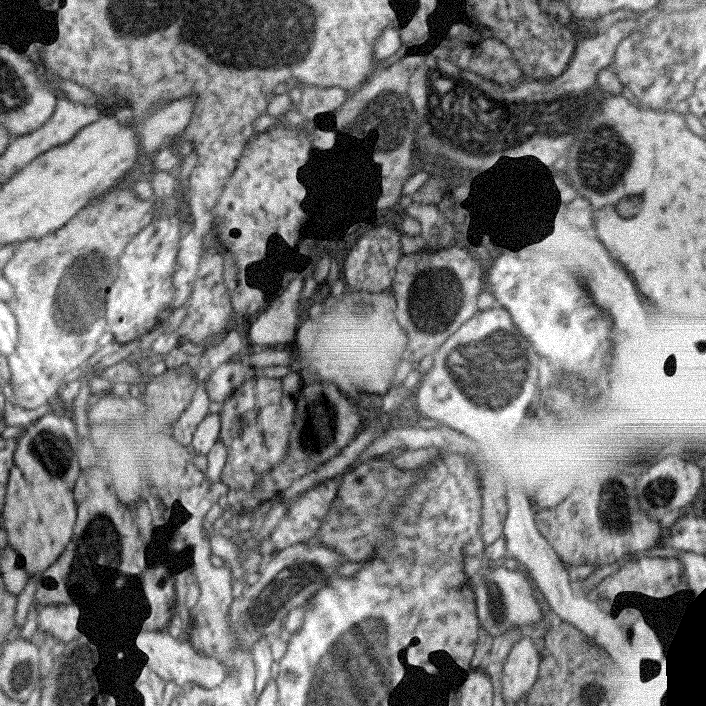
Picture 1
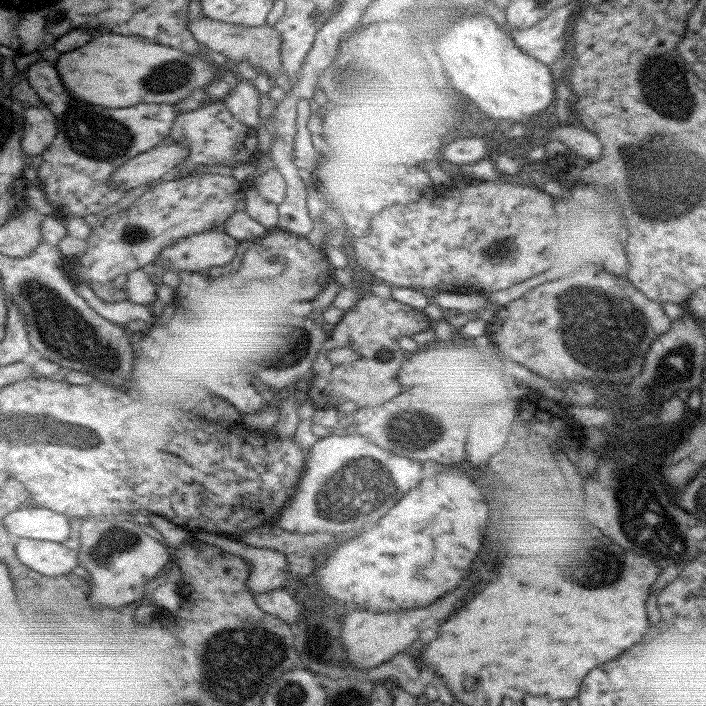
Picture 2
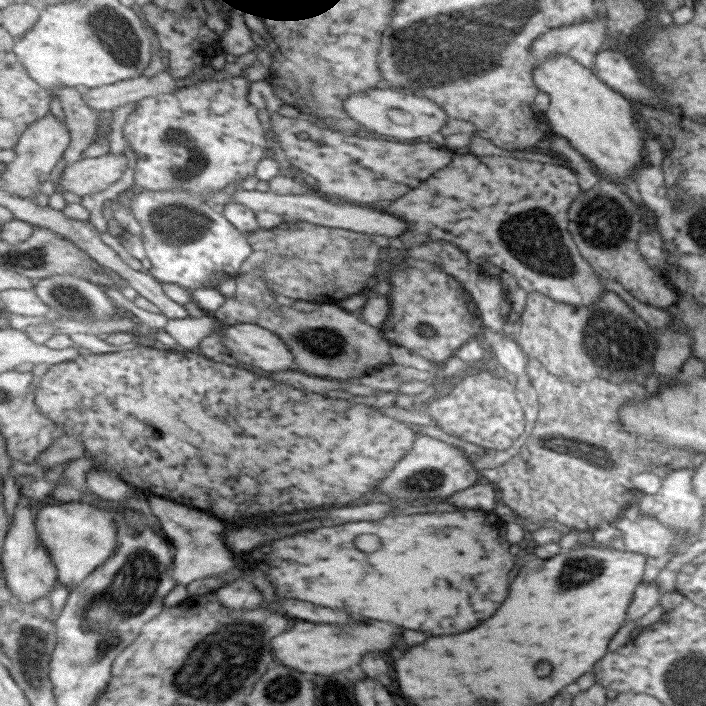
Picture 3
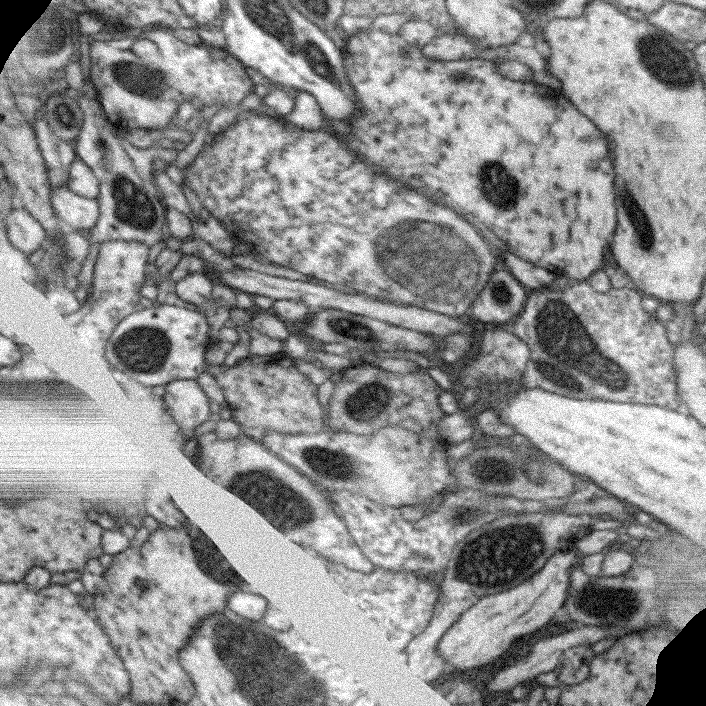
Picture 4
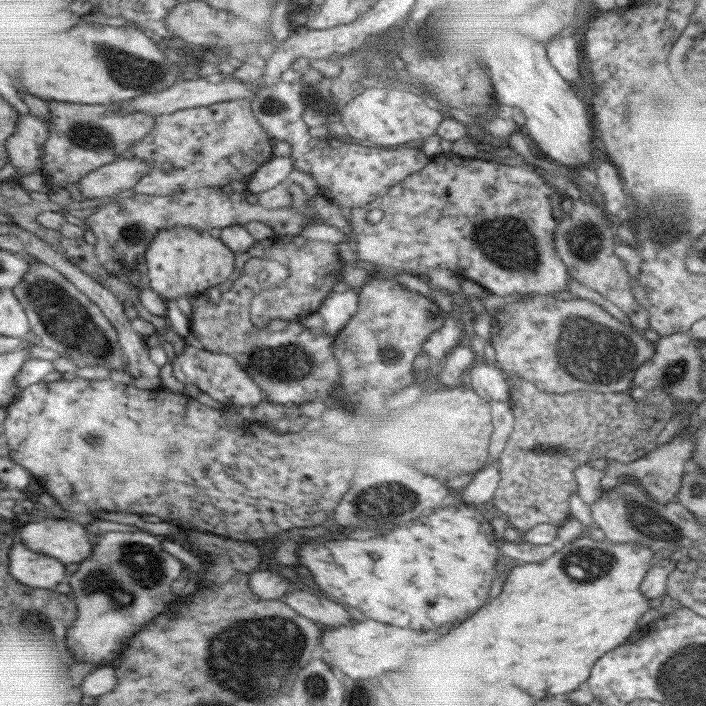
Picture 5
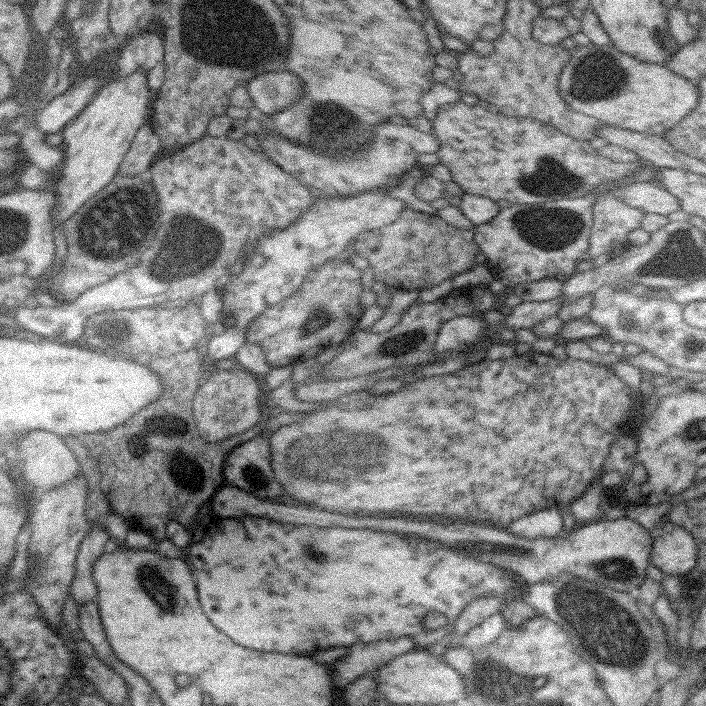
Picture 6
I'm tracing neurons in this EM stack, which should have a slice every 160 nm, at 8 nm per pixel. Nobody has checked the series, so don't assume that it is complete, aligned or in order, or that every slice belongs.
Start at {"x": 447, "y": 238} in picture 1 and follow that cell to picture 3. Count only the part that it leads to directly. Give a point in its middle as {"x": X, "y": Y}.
{"x": 482, "y": 496}

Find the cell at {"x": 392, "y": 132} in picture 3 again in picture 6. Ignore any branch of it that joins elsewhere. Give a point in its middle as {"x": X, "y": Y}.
{"x": 271, "y": 91}

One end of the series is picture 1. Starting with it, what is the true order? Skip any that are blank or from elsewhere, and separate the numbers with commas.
1, 2, 5, 3, 6, 4

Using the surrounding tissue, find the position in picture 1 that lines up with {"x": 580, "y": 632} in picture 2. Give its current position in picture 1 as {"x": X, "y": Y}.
{"x": 679, "y": 185}

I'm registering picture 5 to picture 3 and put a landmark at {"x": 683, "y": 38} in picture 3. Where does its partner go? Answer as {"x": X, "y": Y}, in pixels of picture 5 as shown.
{"x": 639, "y": 39}

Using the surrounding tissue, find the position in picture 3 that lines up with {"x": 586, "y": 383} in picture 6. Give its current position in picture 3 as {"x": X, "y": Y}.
{"x": 138, "y": 370}

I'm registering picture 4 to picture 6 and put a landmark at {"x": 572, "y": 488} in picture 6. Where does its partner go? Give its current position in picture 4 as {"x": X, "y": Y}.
{"x": 260, "y": 109}

